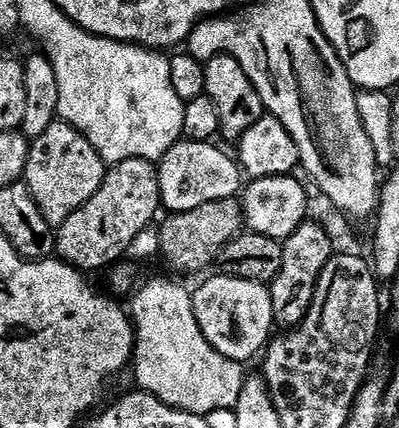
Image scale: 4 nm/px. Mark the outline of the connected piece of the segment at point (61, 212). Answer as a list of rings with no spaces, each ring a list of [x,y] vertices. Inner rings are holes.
[[[57,121],[49,125],[41,137],[30,140],[30,144],[22,182],[27,184],[37,209],[41,209],[41,217],[58,229],[81,209],[81,205],[85,205],[85,201],[89,201],[89,197],[93,197],[93,193],[97,193],[97,189],[101,189],[109,167],[99,156],[99,151],[93,149],[83,132],[72,123]]]

